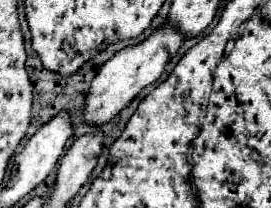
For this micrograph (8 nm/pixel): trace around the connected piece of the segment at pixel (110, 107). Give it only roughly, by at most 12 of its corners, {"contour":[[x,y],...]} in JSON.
{"contour":[[158,28],[90,84],[82,122],[108,124],[164,74],[184,36]]}

